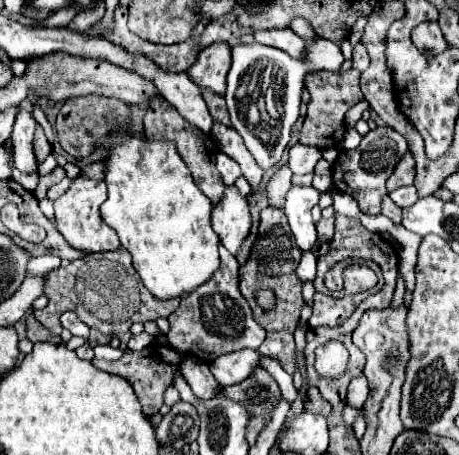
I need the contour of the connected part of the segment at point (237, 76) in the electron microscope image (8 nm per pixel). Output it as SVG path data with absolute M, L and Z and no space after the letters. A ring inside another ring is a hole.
M315 35L313 40L305 40L306 49L303 59L291 59L281 49L263 47L259 43L253 45L235 45L231 47L231 69L227 75L227 109L231 117L231 125L243 137L247 149L255 157L261 169L269 169L279 163L287 143L291 129L299 117L301 91L305 87L305 77L315 71L339 71L343 65L343 53L333 41L325 41Z

